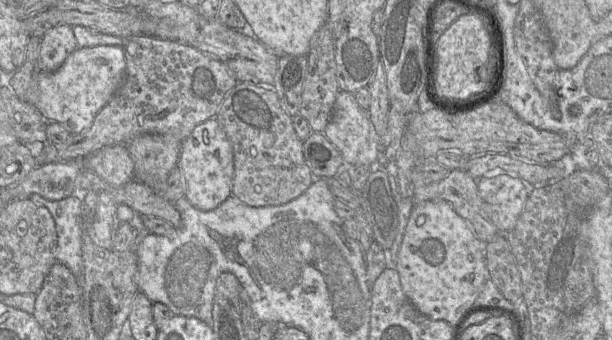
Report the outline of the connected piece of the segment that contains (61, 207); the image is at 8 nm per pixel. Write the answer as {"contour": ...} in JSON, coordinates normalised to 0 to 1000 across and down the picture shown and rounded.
{"contour":[[[54,571],[49,585],[83,624],[95,691],[92,762],[109,782],[131,829],[139,812],[134,753],[136,582],[121,571],[85,591]]]}

